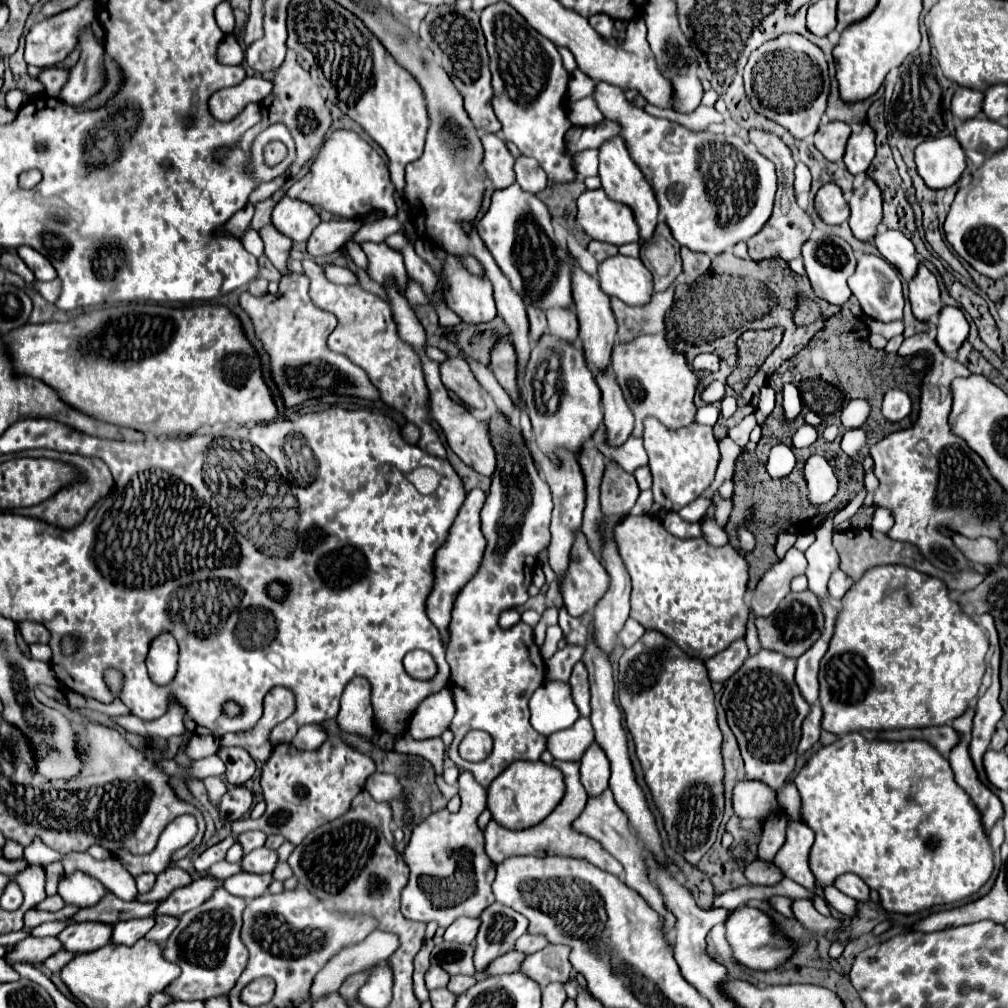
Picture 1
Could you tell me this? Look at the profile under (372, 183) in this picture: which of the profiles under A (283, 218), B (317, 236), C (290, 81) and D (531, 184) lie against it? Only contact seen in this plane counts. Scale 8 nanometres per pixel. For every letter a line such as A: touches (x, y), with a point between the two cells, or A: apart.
A: touches (301, 200)
B: touches (350, 218)
C: touches (321, 144)
D: apart

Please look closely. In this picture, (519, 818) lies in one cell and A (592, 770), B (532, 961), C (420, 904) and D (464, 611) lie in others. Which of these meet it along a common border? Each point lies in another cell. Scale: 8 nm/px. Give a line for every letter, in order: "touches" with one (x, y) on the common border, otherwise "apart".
A: apart
B: apart
C: touches (485, 798)
D: touches (509, 766)

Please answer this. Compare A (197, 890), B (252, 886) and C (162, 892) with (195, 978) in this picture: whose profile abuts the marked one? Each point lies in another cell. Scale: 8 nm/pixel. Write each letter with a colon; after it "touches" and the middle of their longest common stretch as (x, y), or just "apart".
A: touches (200, 903)
B: touches (233, 894)
C: apart

